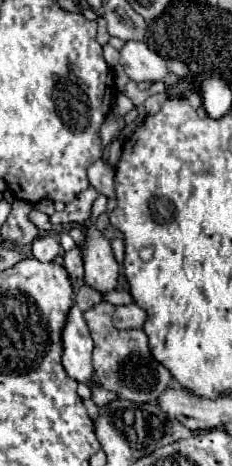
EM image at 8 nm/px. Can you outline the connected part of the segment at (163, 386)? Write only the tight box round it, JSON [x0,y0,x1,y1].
[85,302,171,404]

